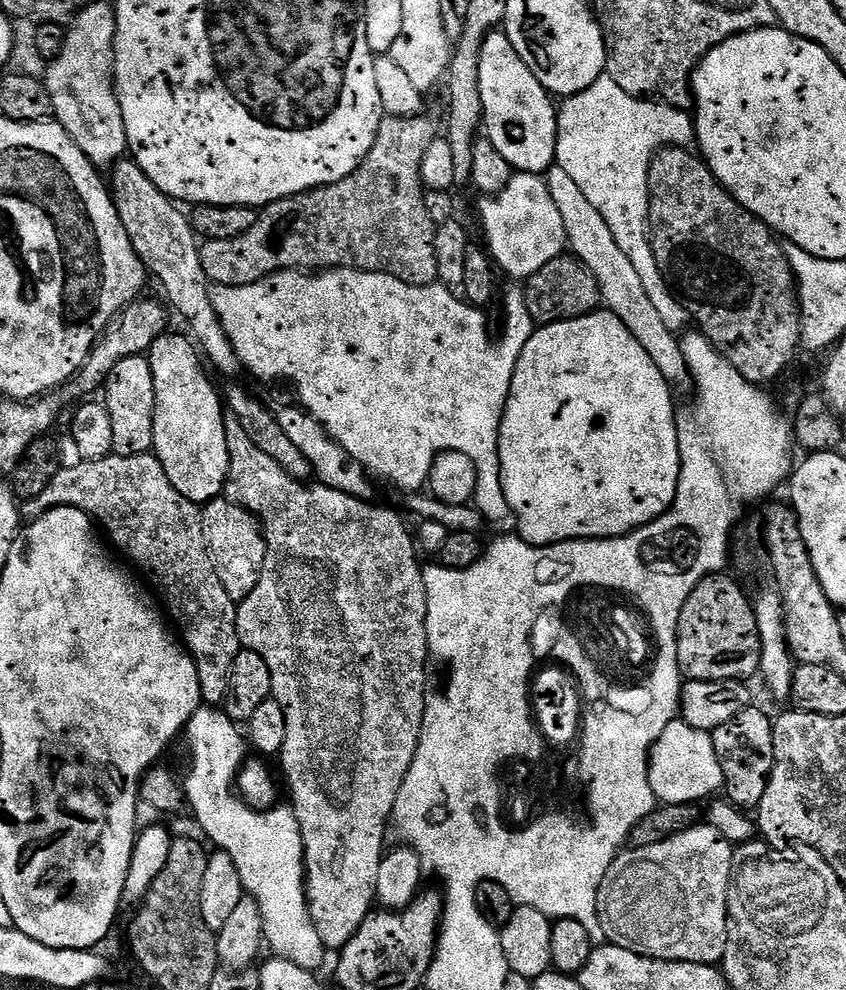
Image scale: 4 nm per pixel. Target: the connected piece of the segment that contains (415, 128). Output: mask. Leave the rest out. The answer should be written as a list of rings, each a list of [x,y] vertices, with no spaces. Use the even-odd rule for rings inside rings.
[[[385,115],[380,121],[380,129],[370,154],[349,176],[337,184],[312,188],[309,192],[287,196],[284,200],[267,205],[256,217],[255,231],[264,232],[260,248],[268,257],[263,264],[256,256],[244,256],[240,260],[241,266],[248,272],[256,272],[252,274],[271,274],[278,268],[272,255],[276,247],[280,247],[284,251],[283,267],[288,270],[356,268],[359,272],[390,274],[414,286],[437,283],[438,258],[434,254],[434,238],[438,226],[431,220],[424,205],[426,189],[422,178],[422,158],[426,158],[426,150],[430,142],[438,138],[438,132],[435,122],[424,115]]]

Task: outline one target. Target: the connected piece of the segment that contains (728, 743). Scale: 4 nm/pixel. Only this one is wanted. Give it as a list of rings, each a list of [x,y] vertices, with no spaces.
[[[758,708],[743,711],[733,722],[719,727],[713,737],[723,766],[727,799],[744,810],[759,807],[773,768],[773,719]]]

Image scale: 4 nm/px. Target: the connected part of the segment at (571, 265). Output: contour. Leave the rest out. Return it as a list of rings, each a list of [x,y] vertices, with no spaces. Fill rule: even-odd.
[[[572,254],[546,262],[538,274],[529,276],[523,285],[526,307],[530,310],[533,325],[557,324],[559,320],[573,320],[589,316],[601,307],[602,301],[598,282],[594,274]]]

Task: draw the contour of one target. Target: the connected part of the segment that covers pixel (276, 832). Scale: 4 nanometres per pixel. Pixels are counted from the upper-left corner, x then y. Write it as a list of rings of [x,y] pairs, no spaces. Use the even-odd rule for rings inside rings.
[[[273,806],[264,810],[260,816],[252,816],[248,824],[232,824],[232,832],[224,832],[220,828],[220,842],[215,847],[234,858],[234,866],[238,866],[240,880],[244,883],[244,891],[255,896],[262,910],[264,938],[269,949],[275,955],[289,960],[295,966],[316,970],[324,960],[326,949],[322,938],[318,938],[318,930],[310,918],[308,895],[304,893],[304,847],[302,846],[302,830],[298,826],[298,818],[291,807]]]

